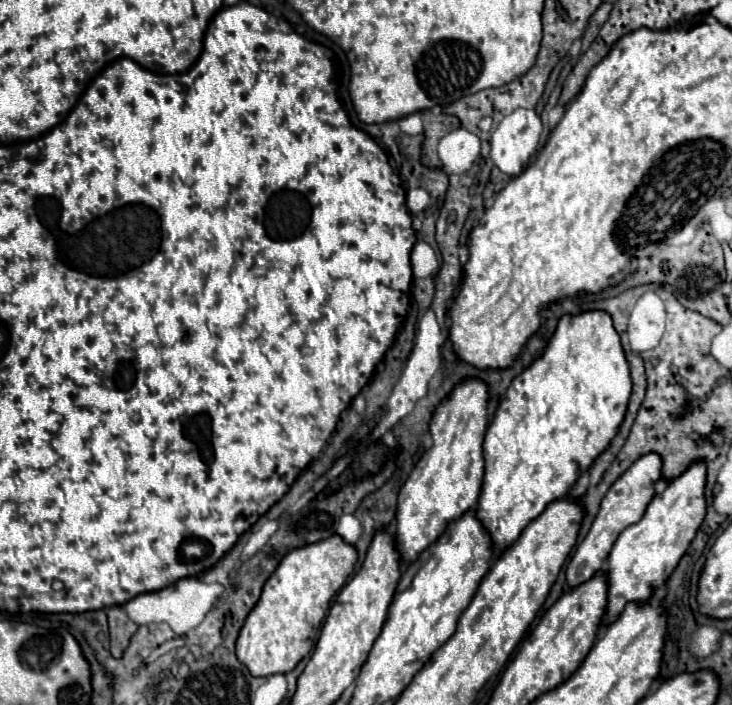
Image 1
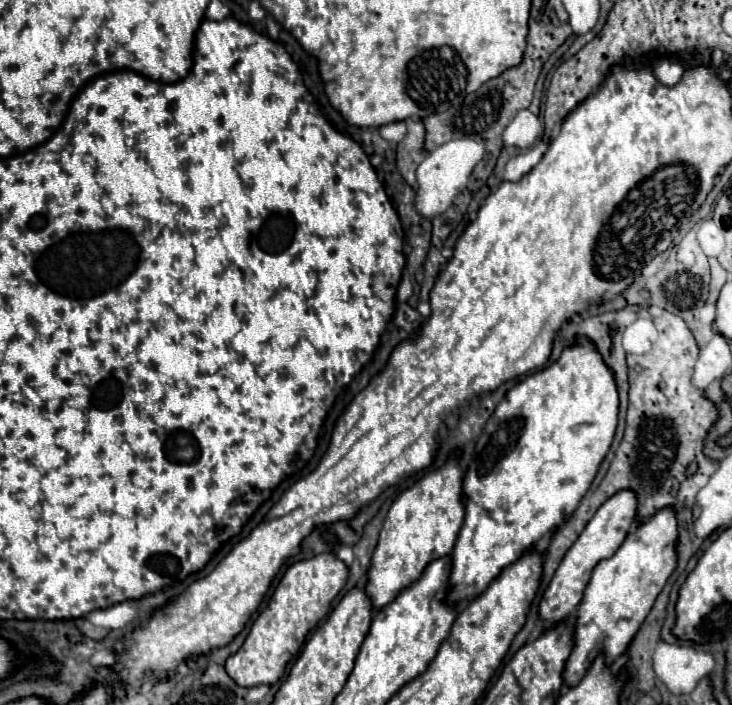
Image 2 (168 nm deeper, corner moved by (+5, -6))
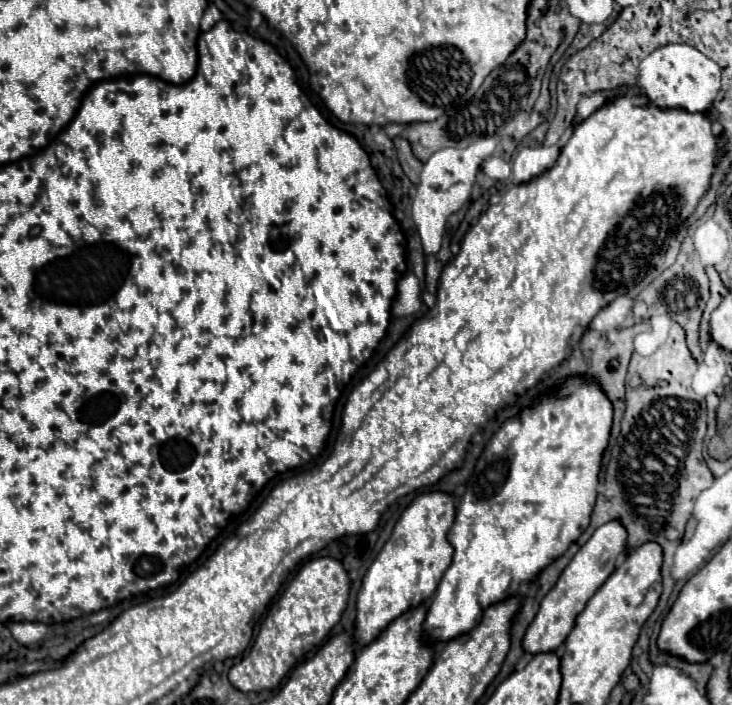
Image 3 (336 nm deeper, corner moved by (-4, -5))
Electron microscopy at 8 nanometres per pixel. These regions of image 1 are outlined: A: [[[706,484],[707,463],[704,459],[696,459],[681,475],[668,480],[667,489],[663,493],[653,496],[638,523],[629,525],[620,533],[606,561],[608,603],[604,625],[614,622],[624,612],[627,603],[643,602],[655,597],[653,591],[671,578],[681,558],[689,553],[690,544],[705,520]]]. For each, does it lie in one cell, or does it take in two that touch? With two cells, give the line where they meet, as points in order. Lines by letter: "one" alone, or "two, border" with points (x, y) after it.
A: one

